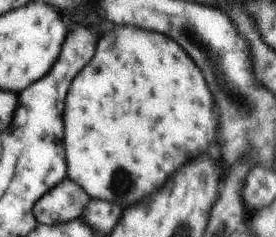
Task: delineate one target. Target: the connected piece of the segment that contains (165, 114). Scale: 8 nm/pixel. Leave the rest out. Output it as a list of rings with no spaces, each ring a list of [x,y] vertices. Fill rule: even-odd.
[[[114,26],[108,30],[96,48],[94,58],[88,62],[88,66],[76,76],[76,80],[70,84],[68,96],[66,96],[66,110],[64,110],[64,144],[66,144],[66,162],[68,162],[68,178],[72,182],[78,182],[92,198],[102,198],[110,202],[118,202],[120,206],[128,206],[138,202],[140,198],[156,192],[168,176],[178,170],[182,164],[188,160],[196,158],[200,152],[206,152],[210,142],[216,140],[216,130],[218,130],[218,112],[214,106],[214,98],[210,90],[206,88],[206,82],[196,68],[196,64],[190,60],[190,56],[168,36],[158,34],[158,32],[148,32],[140,30],[134,26]]]

